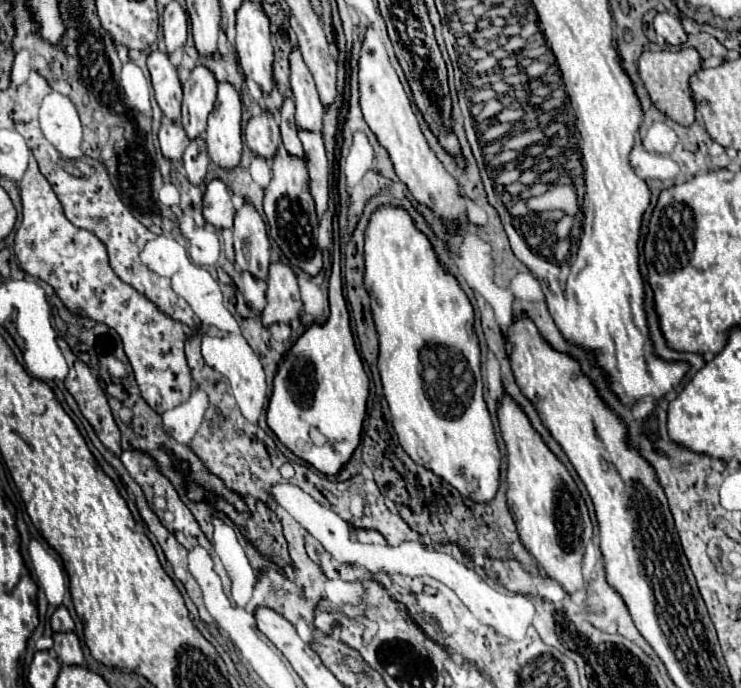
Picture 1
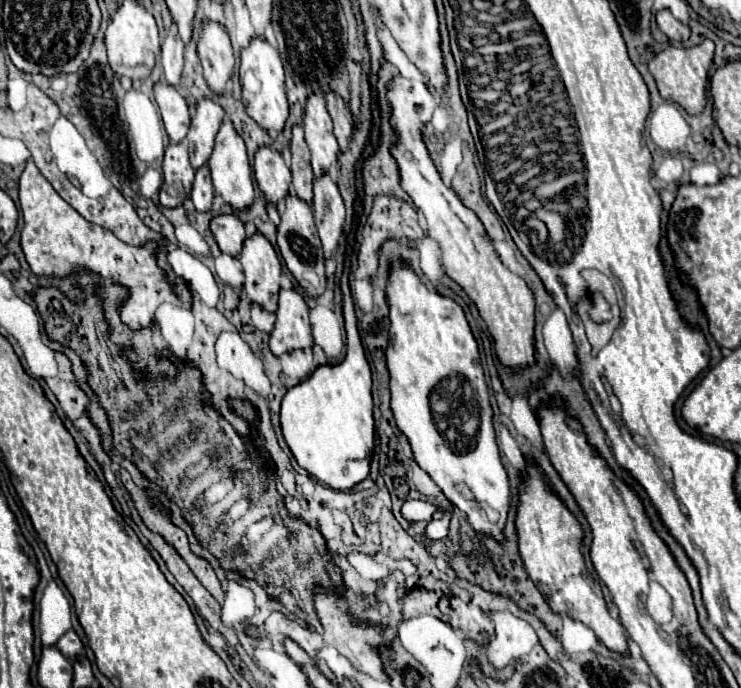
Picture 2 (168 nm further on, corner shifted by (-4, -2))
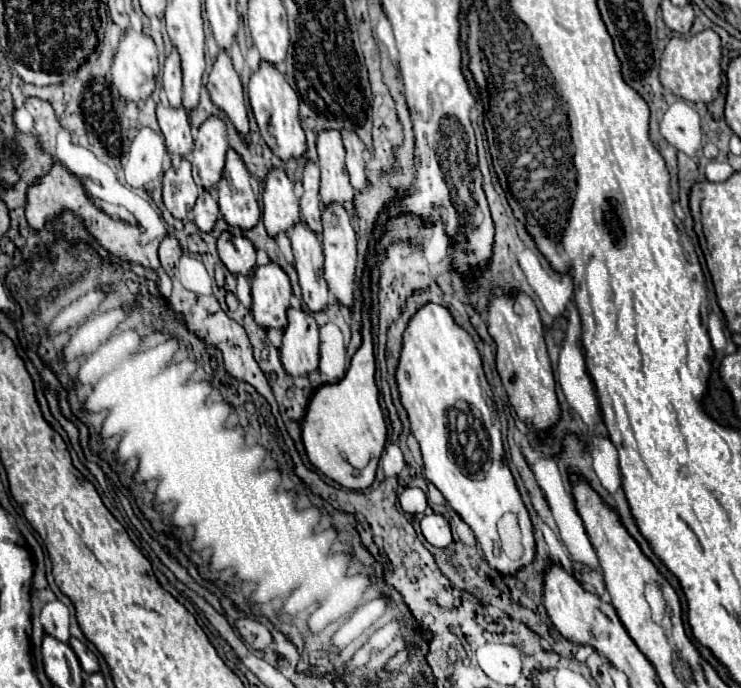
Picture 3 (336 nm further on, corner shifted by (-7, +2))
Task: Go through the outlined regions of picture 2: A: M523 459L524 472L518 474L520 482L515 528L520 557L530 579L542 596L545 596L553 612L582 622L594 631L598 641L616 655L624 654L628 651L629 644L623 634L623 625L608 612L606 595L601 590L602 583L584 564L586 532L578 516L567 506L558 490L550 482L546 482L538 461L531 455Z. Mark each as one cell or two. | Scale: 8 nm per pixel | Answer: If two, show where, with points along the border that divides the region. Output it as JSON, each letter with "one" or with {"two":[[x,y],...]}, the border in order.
{"A":"one"}

